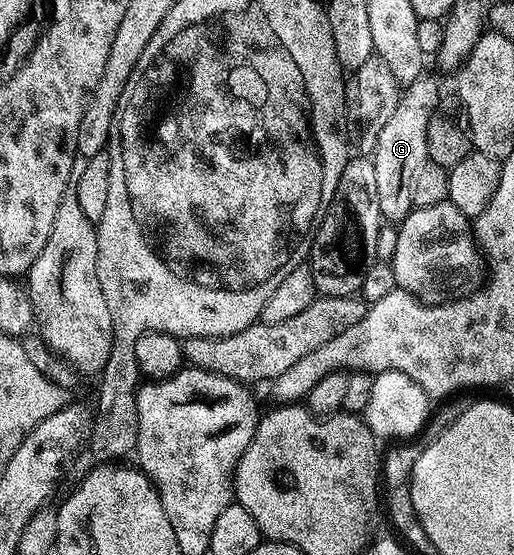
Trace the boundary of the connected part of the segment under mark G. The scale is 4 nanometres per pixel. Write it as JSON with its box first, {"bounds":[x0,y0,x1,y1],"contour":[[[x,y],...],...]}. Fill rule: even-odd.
{"bounds":[370,74,442,221],"contour":[[[431,74],[410,82],[410,86],[401,91],[394,114],[390,114],[386,126],[382,126],[382,134],[378,134],[376,144],[370,150],[370,159],[374,162],[374,183],[378,185],[378,206],[385,221],[405,220],[413,210],[410,197],[414,195],[414,178],[429,160],[426,126],[430,126],[430,114],[434,114],[441,99],[442,93]]]}

